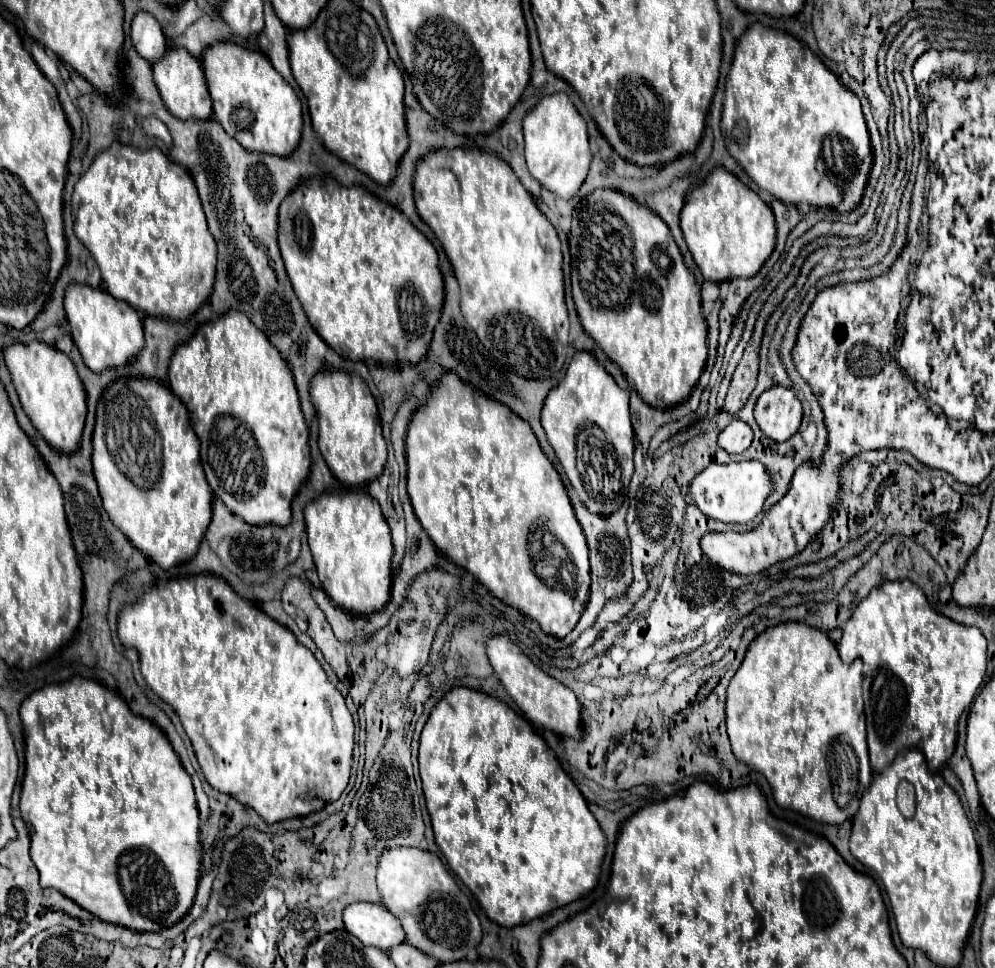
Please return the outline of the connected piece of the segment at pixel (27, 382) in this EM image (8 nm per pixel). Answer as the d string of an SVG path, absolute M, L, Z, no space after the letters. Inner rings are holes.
M44 341L14 343L4 349L4 361L20 403L38 433L58 451L76 451L86 421L86 393L70 357Z

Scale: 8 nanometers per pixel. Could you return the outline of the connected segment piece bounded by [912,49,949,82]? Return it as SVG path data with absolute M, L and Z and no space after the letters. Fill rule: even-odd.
M930 49L924 52L915 62L912 68L912 74L916 82L930 81L931 74L943 72L943 64L941 64L941 56L947 50L937 51Z

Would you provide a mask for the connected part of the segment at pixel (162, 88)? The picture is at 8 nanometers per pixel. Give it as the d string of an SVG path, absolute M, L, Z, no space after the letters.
M170 47L170 49L166 49L166 55L160 57L160 61L152 63L152 69L154 69L152 77L162 95L162 101L174 117L178 117L178 119L204 119L204 117L210 119L212 101L210 101L210 95L206 89L202 65L200 65L200 61L196 61L196 57L192 57L186 49Z

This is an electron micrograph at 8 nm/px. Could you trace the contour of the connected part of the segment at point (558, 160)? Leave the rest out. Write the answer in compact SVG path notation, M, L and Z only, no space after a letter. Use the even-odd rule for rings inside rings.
M552 93L542 97L524 115L524 139L526 139L526 163L536 181L562 199L570 199L582 185L590 167L590 145L586 135L586 123L568 101L566 93Z

